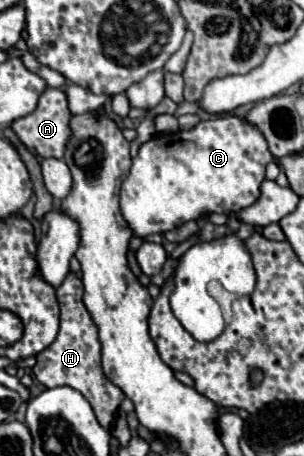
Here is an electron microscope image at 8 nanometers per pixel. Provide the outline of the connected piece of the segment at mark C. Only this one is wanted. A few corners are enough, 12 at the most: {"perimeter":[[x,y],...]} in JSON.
{"perimeter":[[242,117],[156,135],[120,213],[134,237],[260,197],[268,145]]}

